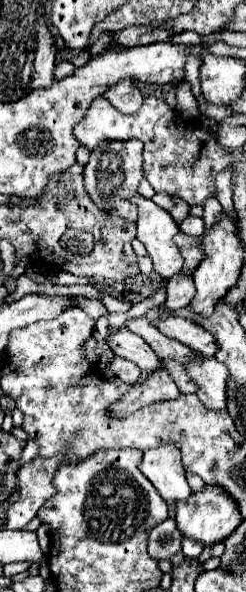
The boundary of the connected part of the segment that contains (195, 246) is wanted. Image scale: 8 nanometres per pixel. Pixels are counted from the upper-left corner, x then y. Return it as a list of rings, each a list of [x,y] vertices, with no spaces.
[[[177,233],[175,235],[175,243],[185,259],[185,265],[181,269],[183,275],[193,275],[193,271],[197,269],[197,263],[203,259],[203,251],[199,249],[199,239],[197,237],[191,237],[191,235],[183,235],[183,233]]]

